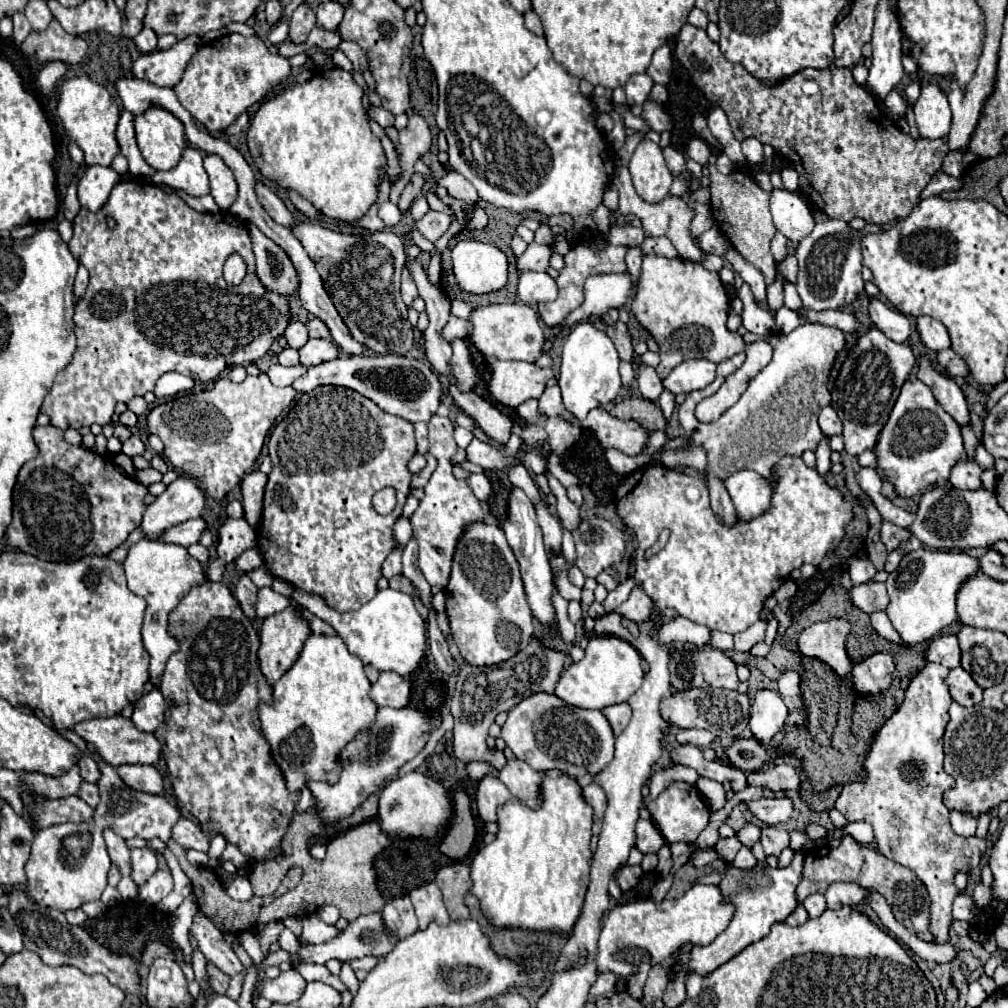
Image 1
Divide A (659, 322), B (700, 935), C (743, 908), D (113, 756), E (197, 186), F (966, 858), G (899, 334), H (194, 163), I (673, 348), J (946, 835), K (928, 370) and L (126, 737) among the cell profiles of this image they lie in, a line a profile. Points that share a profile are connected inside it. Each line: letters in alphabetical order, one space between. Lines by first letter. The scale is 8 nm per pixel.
A I
B
C
D L
E H
F J
G
K

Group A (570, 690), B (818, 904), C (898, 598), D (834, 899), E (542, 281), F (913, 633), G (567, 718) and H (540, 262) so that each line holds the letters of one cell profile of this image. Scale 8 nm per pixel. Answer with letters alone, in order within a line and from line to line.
A
B
C F
D
E
G
H

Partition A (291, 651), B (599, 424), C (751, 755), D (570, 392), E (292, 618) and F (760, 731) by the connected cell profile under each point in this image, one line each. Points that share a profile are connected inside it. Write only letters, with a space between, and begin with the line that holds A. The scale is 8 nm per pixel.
A E
B
C
D
F

